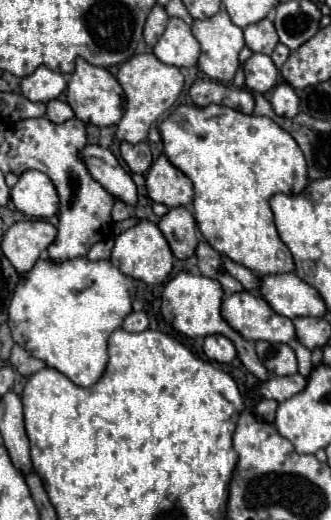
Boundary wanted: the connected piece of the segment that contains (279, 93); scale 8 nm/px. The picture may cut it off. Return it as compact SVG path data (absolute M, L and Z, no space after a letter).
M279 84L273 88L271 104L273 104L275 114L283 118L293 118L299 112L299 98L289 84Z

